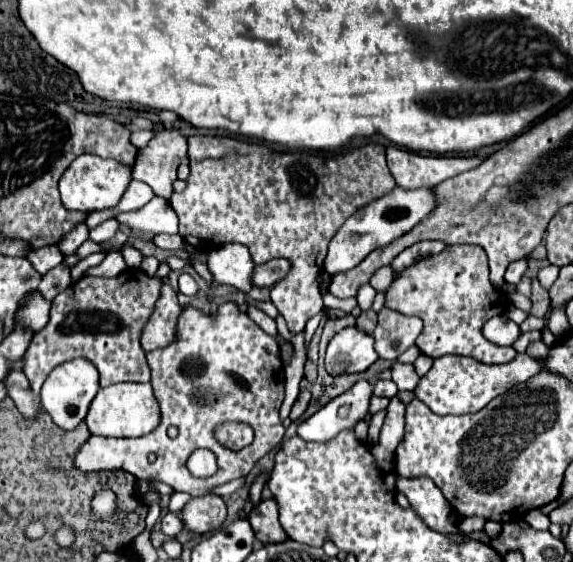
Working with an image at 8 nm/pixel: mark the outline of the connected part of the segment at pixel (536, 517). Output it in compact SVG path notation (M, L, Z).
M540 509L528 511L528 513L524 515L524 521L526 521L530 527L534 527L534 529L542 529L542 531L550 527L550 519L548 519L548 515L544 515Z

